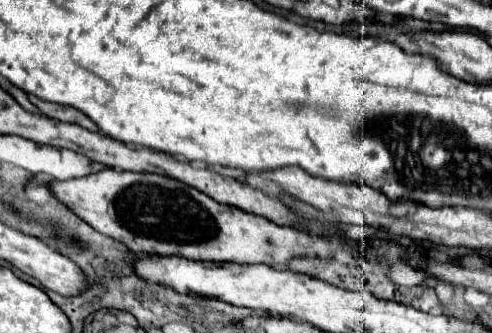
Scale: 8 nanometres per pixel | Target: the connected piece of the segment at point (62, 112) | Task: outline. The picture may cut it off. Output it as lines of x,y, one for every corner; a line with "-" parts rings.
27,95
27,97
29,97
29,101
31,101
35,107
39,107
39,111
41,111
43,115
49,115
51,119
67,121
67,123
77,123
77,125
81,125
81,127
85,127
85,129
89,129
89,131
99,131
99,127
97,127
85,113
81,113
81,111
75,109
75,107
61,105
61,103
51,103
51,101
43,101
43,99
35,97
35,95

